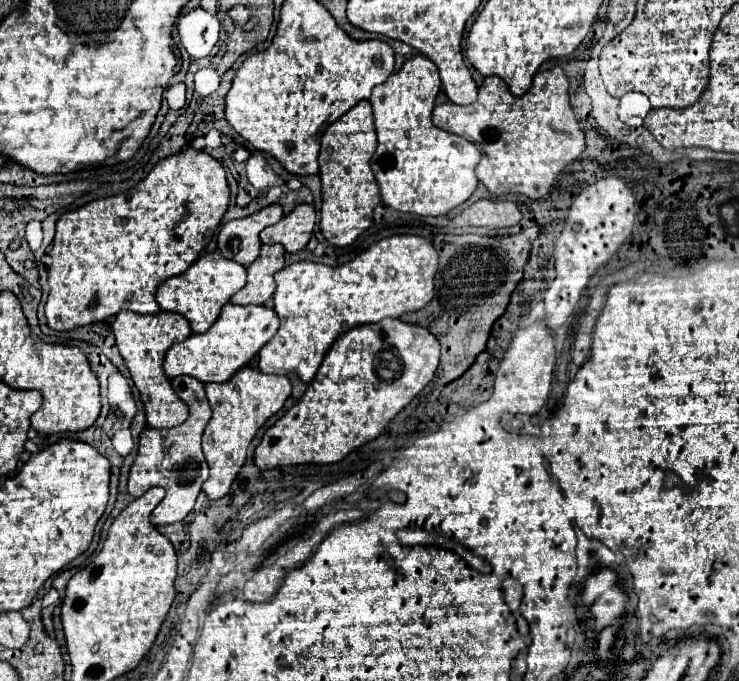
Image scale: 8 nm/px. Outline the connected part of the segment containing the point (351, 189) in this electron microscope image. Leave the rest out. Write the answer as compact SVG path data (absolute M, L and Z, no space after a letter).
M360 101L346 115L334 121L322 135L320 143L320 177L322 177L322 211L320 211L320 229L328 243L336 247L348 247L362 231L372 223L372 209L380 203L380 191L370 169L370 159L376 151L376 129L372 119L370 101Z

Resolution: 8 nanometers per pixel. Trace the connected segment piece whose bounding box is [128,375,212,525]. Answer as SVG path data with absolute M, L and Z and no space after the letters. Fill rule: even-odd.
M180 375L172 379L172 387L176 395L187 404L190 415L180 427L172 427L172 429L146 427L142 431L138 443L138 455L134 459L134 465L130 467L130 479L128 479L128 493L132 497L140 497L154 485L166 489L166 521L154 521L154 525L168 525L182 521L194 509L194 501L200 493L200 487L208 479L208 465L200 441L212 411L204 395L204 383L200 383L194 377Z

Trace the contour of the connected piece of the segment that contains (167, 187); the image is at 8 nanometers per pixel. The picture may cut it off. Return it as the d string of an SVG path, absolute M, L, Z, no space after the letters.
M184 147L180 153L174 153L174 155L168 155L164 159L160 159L154 169L146 175L146 179L142 179L136 187L132 187L130 191L126 193L120 193L120 195L112 195L112 197L104 197L104 199L94 199L90 203L86 203L84 207L80 209L74 209L74 211L68 211L64 213L58 223L56 223L56 237L52 241L52 247L50 247L50 257L52 257L52 265L48 269L48 285L50 285L50 295L48 295L48 301L46 301L46 319L48 319L48 325L56 331L70 331L70 329L76 329L76 327L82 327L82 325L88 325L88 323L96 323L96 321L106 321L110 317L114 317L118 311L122 309L128 309L128 311L134 311L134 313L158 313L160 307L156 305L156 289L158 285L166 279L166 277L174 277L174 275L180 275L184 273L200 255L200 251L210 243L214 231L218 229L220 221L222 221L222 215L226 213L228 209L228 203L230 203L230 189L228 189L228 183L226 183L226 173L224 173L224 167L218 159L210 157L206 151L196 151L192 147Z

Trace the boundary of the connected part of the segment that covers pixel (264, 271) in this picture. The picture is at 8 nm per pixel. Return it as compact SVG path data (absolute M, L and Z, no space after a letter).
M262 245L258 259L248 267L248 281L246 285L232 295L230 303L234 305L262 305L266 299L272 297L276 283L274 273L284 267L284 247L274 245Z

